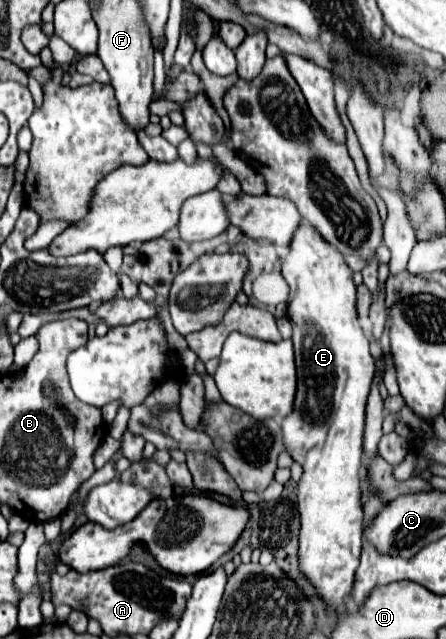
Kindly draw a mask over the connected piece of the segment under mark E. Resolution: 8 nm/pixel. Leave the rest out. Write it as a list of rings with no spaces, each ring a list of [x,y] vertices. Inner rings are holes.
[[[301,225],[289,243],[289,253],[281,259],[281,275],[289,283],[291,297],[287,317],[293,325],[293,345],[297,363],[297,397],[295,409],[283,419],[283,437],[291,457],[303,465],[303,477],[299,481],[299,563],[307,579],[315,585],[325,603],[339,611],[345,607],[345,597],[351,595],[353,575],[361,555],[361,443],[365,427],[365,403],[369,387],[375,375],[375,361],[371,365],[369,341],[357,321],[353,271],[345,263],[343,255],[325,243],[317,229]]]

